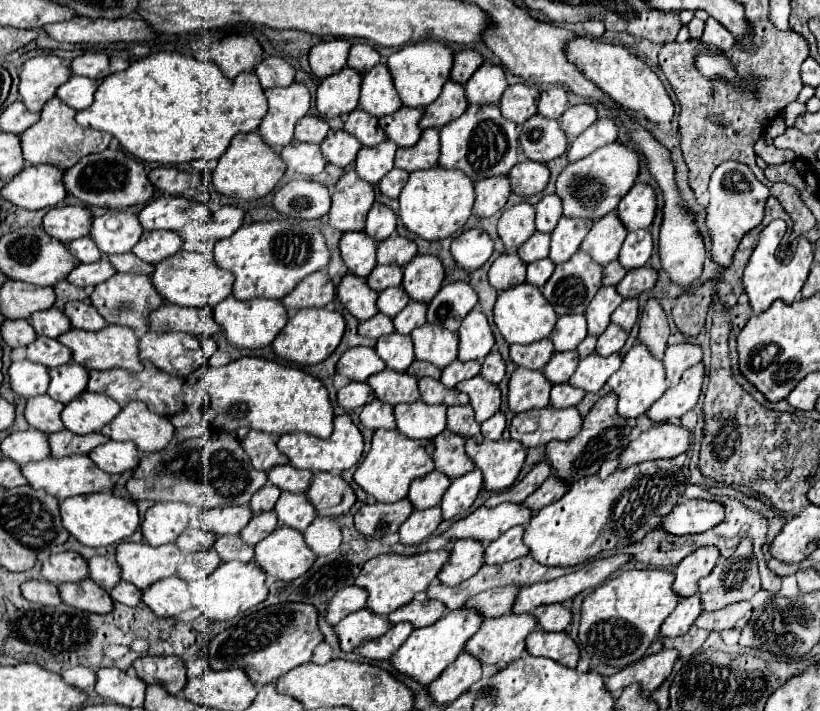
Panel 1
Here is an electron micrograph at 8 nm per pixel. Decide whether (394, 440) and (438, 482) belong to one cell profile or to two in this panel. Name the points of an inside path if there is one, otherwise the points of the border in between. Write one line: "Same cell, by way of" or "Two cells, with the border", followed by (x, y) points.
Two cells, with the border (407, 497), (411, 482), (421, 476), (426, 476), (434, 469)

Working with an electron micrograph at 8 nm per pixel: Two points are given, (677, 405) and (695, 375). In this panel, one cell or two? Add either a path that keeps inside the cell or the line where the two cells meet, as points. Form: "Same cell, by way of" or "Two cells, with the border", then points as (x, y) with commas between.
Same cell, by way of (674, 404)

